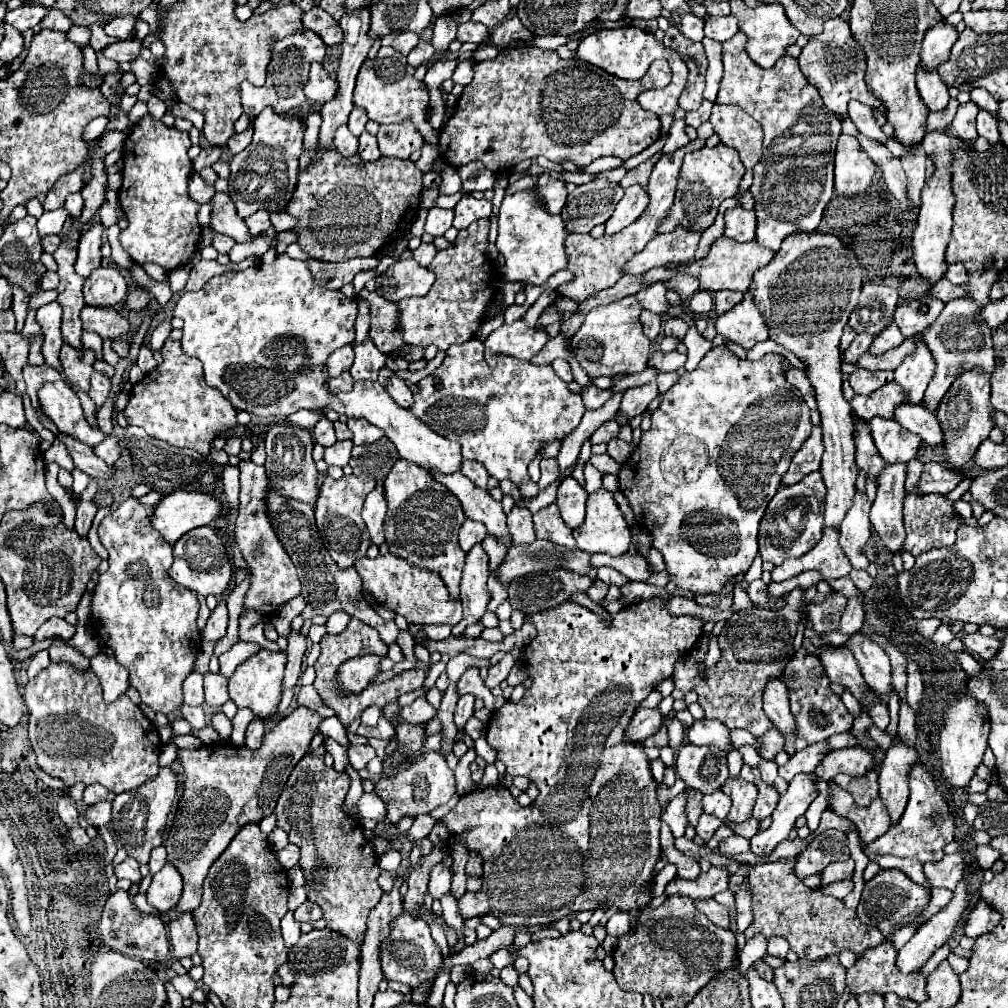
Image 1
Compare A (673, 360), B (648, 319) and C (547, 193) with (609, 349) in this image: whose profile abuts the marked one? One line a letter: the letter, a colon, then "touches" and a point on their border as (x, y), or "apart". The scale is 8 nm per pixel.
A: touches (649, 358)
B: touches (642, 328)
C: apart

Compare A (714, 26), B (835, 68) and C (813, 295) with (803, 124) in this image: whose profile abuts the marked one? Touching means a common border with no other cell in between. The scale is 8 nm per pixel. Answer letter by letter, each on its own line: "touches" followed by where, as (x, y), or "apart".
A: touches (730, 37)
B: touches (817, 91)
C: touches (792, 233)

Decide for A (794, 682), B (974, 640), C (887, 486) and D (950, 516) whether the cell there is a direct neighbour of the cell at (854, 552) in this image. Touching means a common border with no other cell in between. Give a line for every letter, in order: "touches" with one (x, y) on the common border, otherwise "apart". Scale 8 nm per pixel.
A: apart
B: apart
C: touches (869, 518)
D: apart

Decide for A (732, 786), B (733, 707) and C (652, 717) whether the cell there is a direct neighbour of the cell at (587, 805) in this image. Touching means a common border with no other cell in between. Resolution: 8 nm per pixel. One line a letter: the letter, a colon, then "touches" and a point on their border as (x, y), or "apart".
A: apart
B: touches (676, 662)
C: touches (627, 728)

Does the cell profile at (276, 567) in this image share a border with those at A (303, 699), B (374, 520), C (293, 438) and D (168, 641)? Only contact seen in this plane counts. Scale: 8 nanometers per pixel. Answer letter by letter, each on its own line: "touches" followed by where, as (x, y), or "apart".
A: apart
B: apart
C: touches (266, 476)
D: apart

